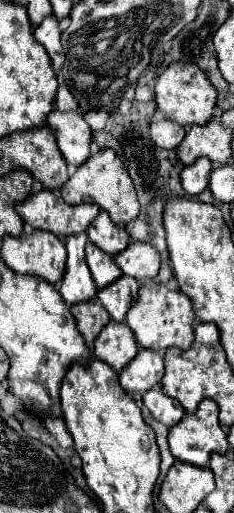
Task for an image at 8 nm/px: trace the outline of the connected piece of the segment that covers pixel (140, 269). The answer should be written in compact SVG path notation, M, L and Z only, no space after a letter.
M131 242L123 252L115 256L123 274L141 278L155 278L159 272L159 252L149 242Z

